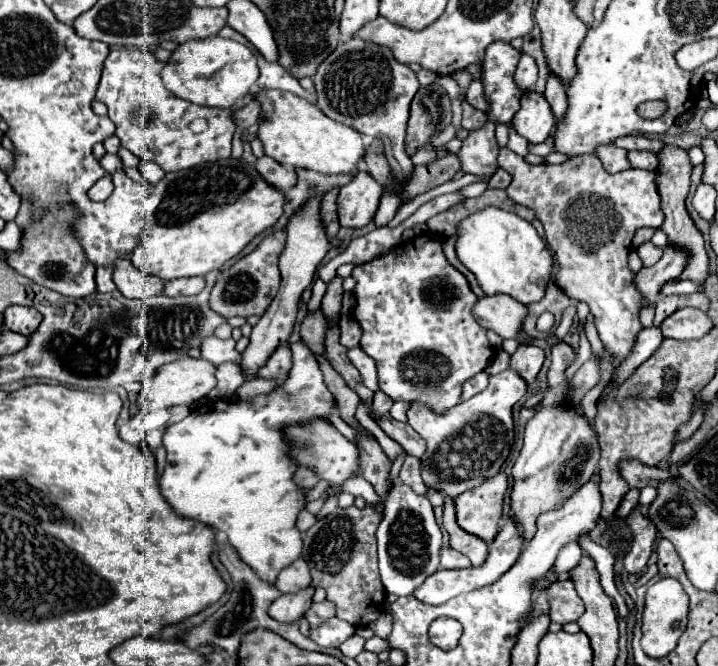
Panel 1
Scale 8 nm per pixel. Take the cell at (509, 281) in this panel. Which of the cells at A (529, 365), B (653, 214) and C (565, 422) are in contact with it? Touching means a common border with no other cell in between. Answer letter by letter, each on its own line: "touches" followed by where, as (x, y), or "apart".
A: apart
B: touches (549, 250)
C: apart

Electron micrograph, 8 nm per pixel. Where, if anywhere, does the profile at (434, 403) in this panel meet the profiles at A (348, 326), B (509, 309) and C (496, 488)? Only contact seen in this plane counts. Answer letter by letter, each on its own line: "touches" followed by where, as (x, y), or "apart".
A: touches (359, 326)
B: touches (476, 318)
C: apart

